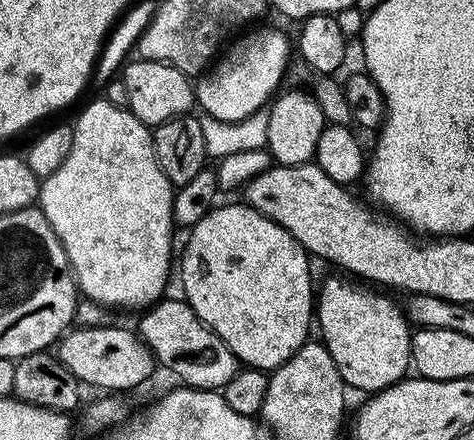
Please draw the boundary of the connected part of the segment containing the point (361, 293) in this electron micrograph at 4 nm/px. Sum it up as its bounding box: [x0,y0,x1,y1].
[315,277,411,392]

